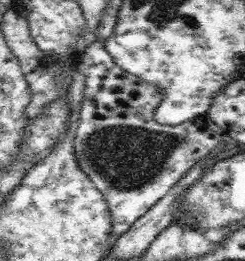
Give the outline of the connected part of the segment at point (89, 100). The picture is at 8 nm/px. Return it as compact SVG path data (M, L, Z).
M99 40L75 57L74 68L83 74L85 91L75 137L75 155L85 172L107 200L112 219L112 243L121 237L148 209L168 193L199 161L223 142L224 132L206 115L177 126L154 123L155 111L162 95L155 83L146 82L121 69Z

